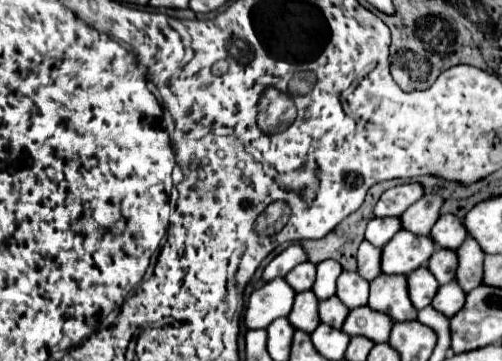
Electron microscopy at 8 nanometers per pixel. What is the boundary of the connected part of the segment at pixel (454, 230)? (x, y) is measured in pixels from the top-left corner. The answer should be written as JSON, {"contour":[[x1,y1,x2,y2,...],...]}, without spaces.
{"contour":[[445,214,435,222,429,236,435,242,435,246,447,248,447,250,457,250,463,244,463,240,467,238,467,230,463,230,463,222,457,216]]}

